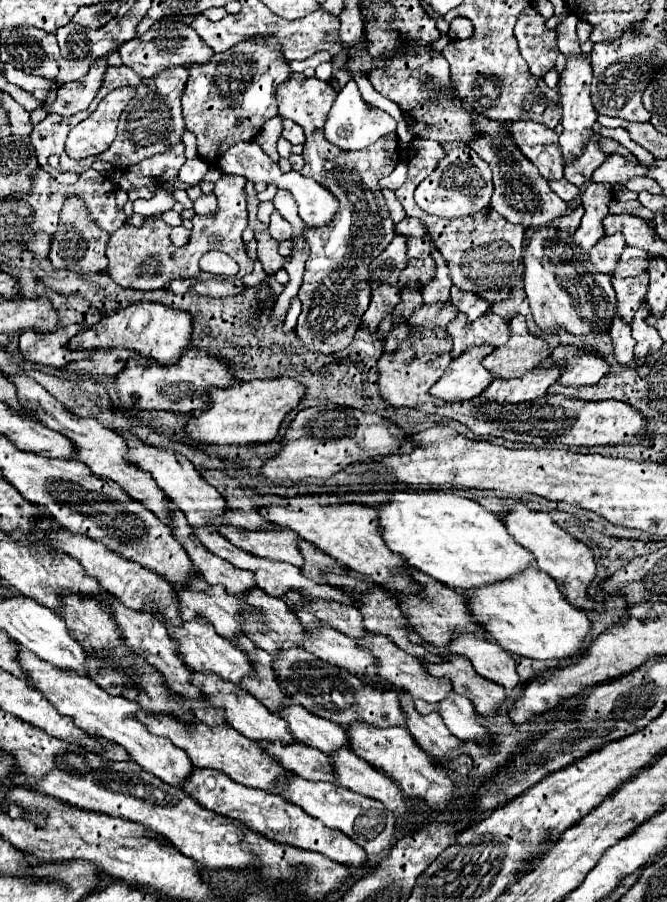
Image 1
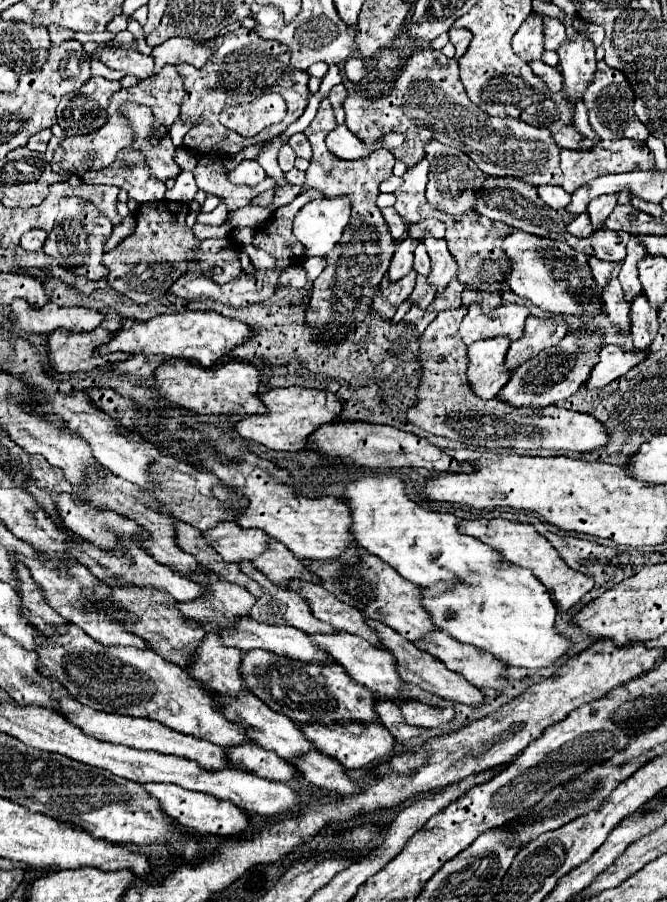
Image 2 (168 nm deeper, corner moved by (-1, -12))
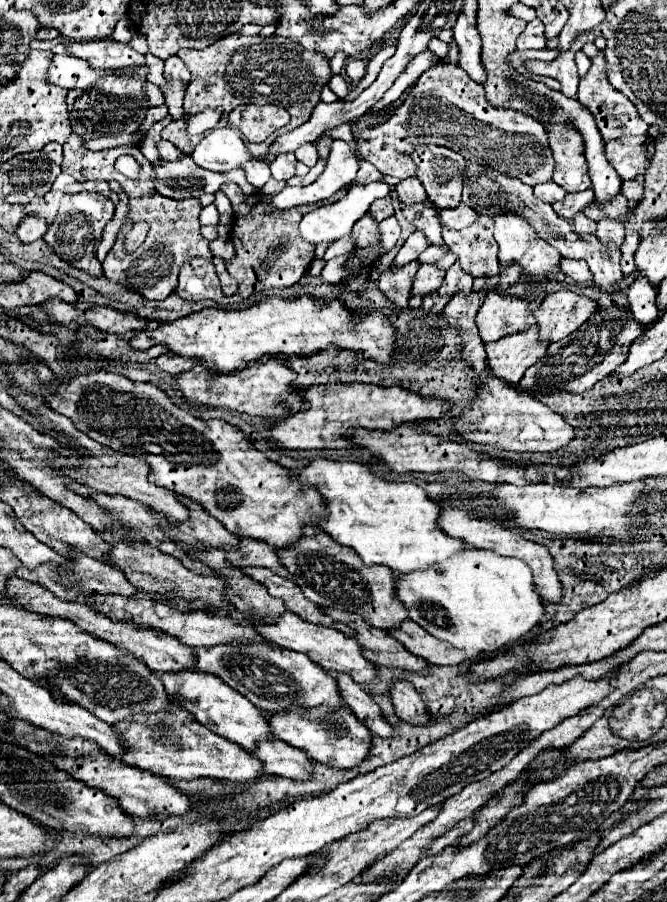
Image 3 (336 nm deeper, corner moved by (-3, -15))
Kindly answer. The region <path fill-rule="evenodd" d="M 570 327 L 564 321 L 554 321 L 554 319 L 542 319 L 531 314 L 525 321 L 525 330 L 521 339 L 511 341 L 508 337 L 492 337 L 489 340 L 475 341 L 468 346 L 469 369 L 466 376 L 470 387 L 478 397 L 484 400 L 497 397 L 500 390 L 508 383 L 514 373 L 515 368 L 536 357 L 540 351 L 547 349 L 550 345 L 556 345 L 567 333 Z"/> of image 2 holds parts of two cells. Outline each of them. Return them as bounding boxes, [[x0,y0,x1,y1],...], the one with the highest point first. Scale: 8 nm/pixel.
[[506,314,570,367],[466,337,515,400]]

